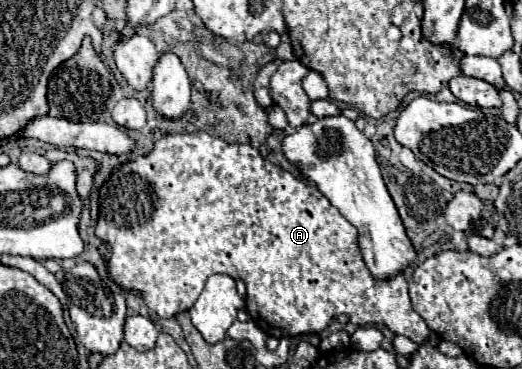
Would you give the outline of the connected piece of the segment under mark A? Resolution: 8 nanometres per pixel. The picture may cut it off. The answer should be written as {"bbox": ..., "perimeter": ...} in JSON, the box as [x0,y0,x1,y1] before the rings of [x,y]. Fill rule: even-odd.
{"bbox":[95,131,435,345],"perimeter":[[[205,131],[167,133],[155,141],[149,155],[117,165],[99,189],[99,195],[101,211],[95,235],[111,247],[109,275],[123,289],[141,293],[145,305],[161,319],[189,311],[203,291],[205,281],[215,273],[223,273],[245,283],[245,303],[251,321],[275,339],[321,333],[331,319],[341,313],[349,315],[357,327],[383,323],[395,335],[403,335],[417,345],[423,345],[435,335],[413,311],[405,275],[395,273],[387,279],[373,277],[361,257],[357,229],[313,183],[305,183],[263,159],[251,145],[227,143]],[[155,181],[161,181],[161,193]],[[125,191],[131,193],[131,197],[123,205],[121,195],[127,195]]]}

